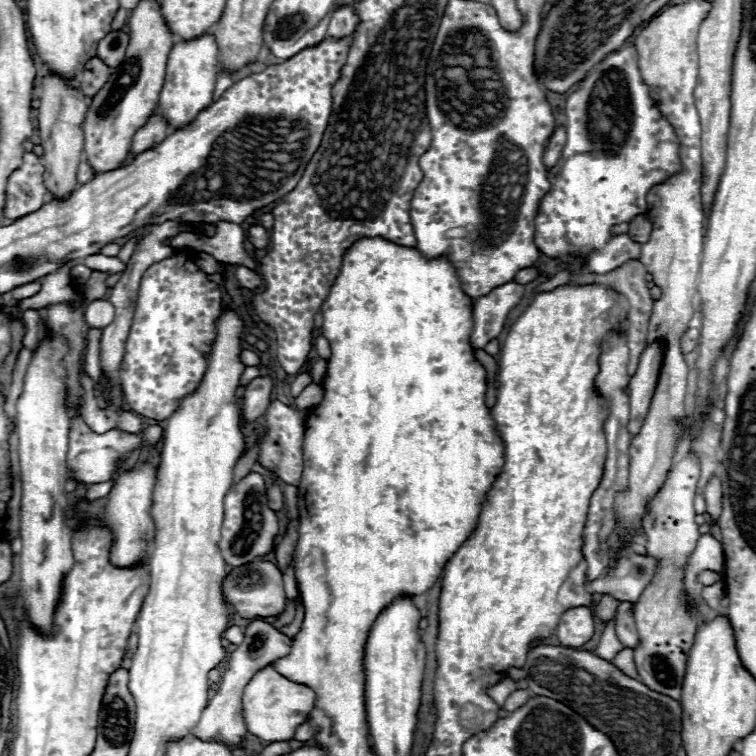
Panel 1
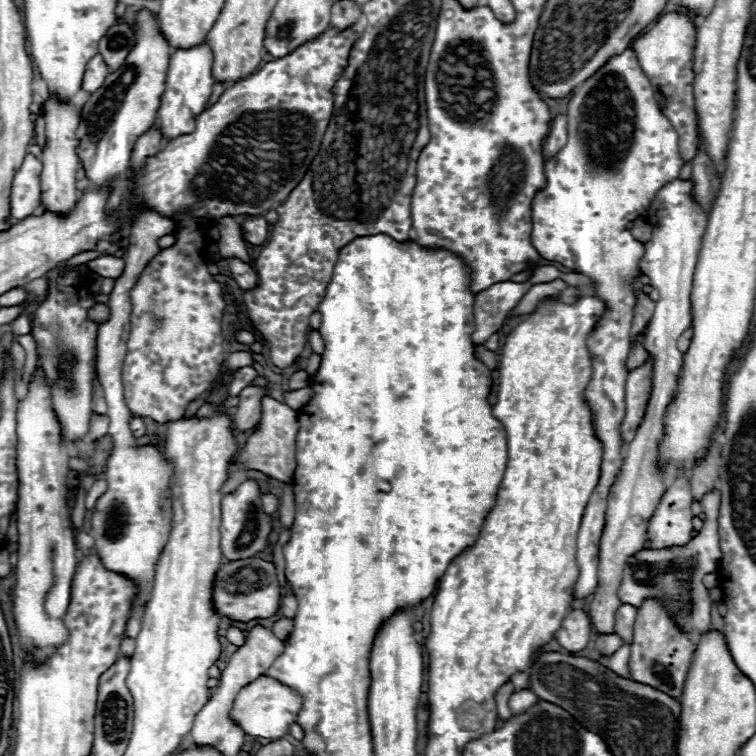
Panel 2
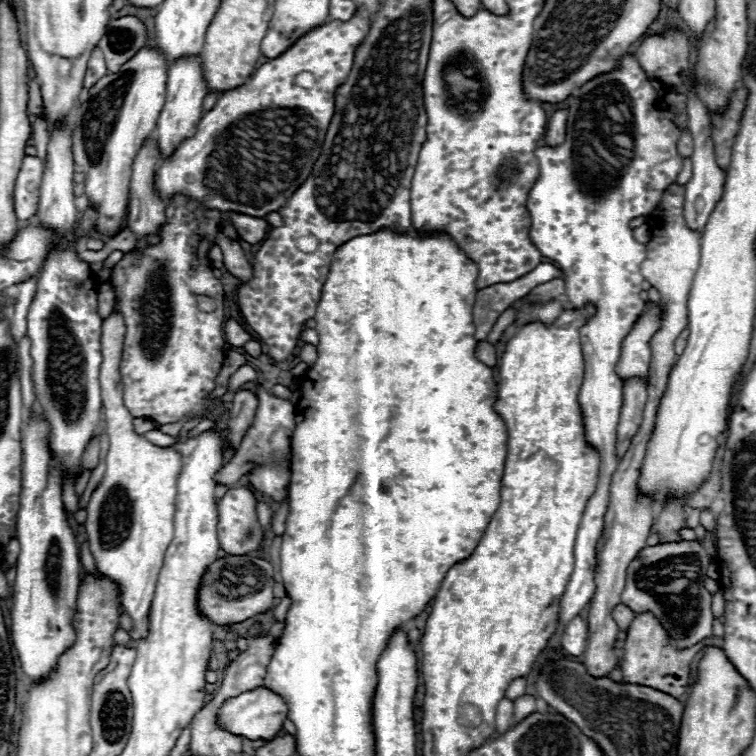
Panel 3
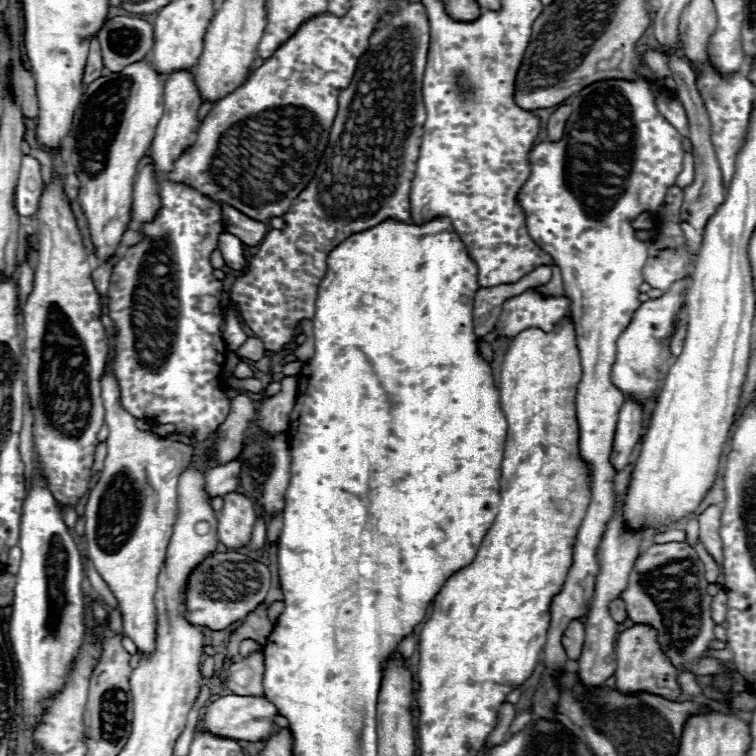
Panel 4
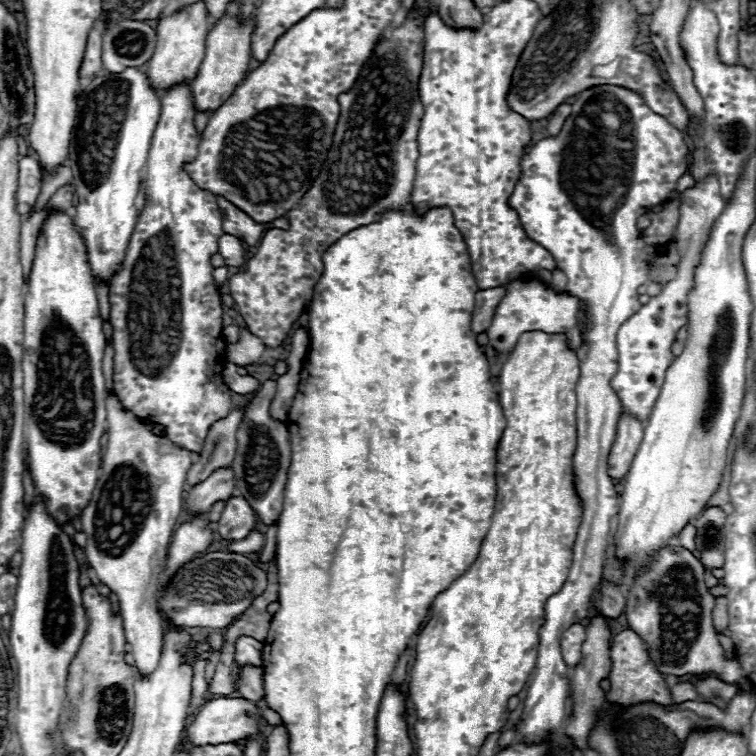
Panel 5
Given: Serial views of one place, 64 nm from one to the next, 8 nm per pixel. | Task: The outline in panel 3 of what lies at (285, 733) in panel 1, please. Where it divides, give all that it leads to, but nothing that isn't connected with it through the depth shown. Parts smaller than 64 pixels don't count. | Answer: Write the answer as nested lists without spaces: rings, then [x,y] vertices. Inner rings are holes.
[[[258,686],[254,690],[248,690],[248,692],[242,692],[240,696],[234,696],[230,700],[226,700],[226,704],[222,706],[220,710],[220,724],[228,730],[228,732],[234,732],[234,734],[240,734],[244,738],[250,738],[250,740],[272,740],[280,734],[282,726],[284,726],[284,720],[288,718],[288,706],[284,702],[282,696],[278,696],[276,692],[268,690],[266,686]]]

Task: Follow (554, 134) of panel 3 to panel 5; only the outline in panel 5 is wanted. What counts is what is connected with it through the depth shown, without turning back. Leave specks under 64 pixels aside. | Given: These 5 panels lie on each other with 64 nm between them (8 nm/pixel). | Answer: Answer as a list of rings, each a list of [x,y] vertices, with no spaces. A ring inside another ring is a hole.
[[[560,104],[560,106],[552,112],[550,122],[548,122],[548,134],[550,134],[550,136],[556,136],[556,134],[562,130],[562,124],[564,124],[566,116],[570,116],[570,112],[572,112],[570,104]]]

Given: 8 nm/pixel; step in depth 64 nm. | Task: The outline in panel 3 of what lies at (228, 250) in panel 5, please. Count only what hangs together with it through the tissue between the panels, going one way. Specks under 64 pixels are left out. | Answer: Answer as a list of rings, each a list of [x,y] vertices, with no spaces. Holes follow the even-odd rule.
[[[218,234],[216,244],[222,248],[224,264],[226,264],[228,272],[230,272],[232,276],[236,276],[242,284],[248,282],[250,276],[252,276],[252,266],[250,266],[250,262],[246,260],[246,256],[244,256],[240,244],[238,244],[238,242],[230,242],[224,234]]]

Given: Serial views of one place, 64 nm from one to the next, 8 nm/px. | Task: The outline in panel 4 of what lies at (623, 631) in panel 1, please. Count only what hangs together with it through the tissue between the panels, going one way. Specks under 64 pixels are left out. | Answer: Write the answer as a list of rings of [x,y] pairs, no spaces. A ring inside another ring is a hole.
[[[618,598],[618,600],[614,600],[612,604],[610,604],[610,616],[618,622],[618,624],[624,624],[626,620],[628,620],[628,612],[626,612],[626,606],[624,606],[624,602]]]

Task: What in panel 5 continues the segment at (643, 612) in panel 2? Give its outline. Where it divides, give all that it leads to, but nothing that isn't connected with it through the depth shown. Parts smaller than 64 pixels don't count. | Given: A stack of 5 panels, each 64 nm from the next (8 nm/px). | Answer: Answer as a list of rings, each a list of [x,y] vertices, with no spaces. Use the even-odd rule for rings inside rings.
[[[622,630],[620,634],[614,636],[610,656],[612,656],[612,672],[608,680],[612,688],[610,694],[606,696],[610,702],[618,702],[622,706],[636,704],[636,702],[650,702],[650,700],[664,706],[672,702],[672,692],[666,682],[666,676],[658,672],[656,664],[650,660],[650,650],[634,630]]]

